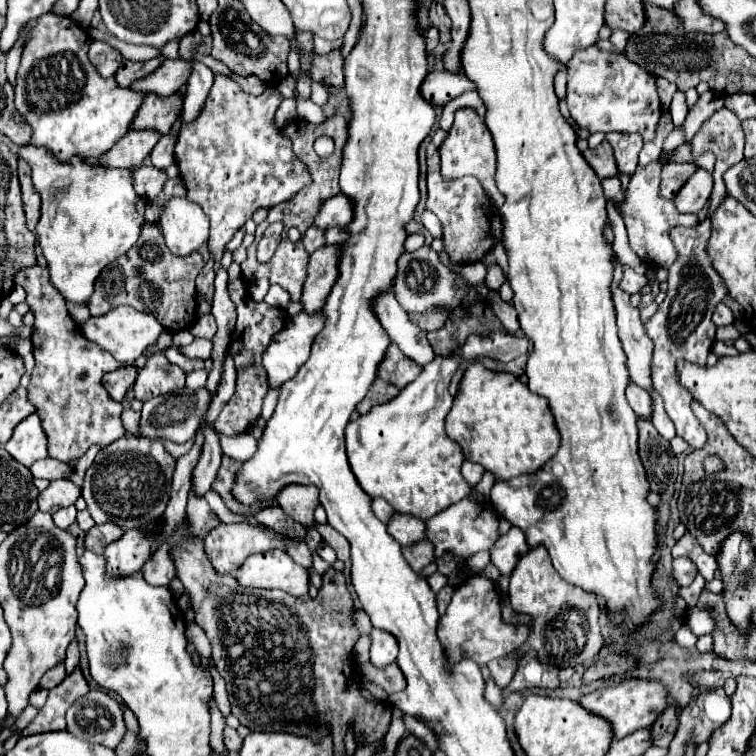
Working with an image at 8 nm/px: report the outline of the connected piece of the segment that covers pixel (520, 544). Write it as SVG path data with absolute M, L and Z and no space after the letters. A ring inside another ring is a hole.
M510 529L506 535L500 535L490 549L490 561L502 575L510 575L522 555L526 555L526 539L518 529Z

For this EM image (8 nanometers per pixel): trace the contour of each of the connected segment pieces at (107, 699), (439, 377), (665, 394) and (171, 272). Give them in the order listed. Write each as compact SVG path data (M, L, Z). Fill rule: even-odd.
M94 689L82 697L82 701L76 701L68 709L66 721L72 735L104 745L108 749L116 749L126 735L126 725L118 701L102 689Z
M504 331L470 335L466 339L466 343L462 347L454 349L450 355L446 355L446 357L436 355L434 361L424 365L422 373L412 383L408 383L400 391L398 397L394 397L388 403L372 407L370 413L361 415L356 421L348 423L348 427L346 427L346 451L348 451L350 469L356 475L360 487L370 497L386 499L394 511L410 513L410 515L414 515L422 521L434 517L436 513L444 511L446 507L450 507L450 505L458 503L460 499L468 497L470 487L466 485L466 481L462 481L462 475L460 475L460 467L464 463L462 451L458 449L458 443L450 441L450 437L444 431L444 421L446 421L446 415L452 409L452 401L454 401L454 397L448 393L450 379L454 377L458 365L464 363L464 361L490 357L490 359L508 363L508 361L516 359L518 355L526 355L526 351L528 351L528 339L526 337L518 339L518 337L514 337L510 333L504 333Z
M704 219L694 229L684 229L684 227L672 229L672 243L678 249L678 259L670 267L666 299L658 307L658 311L650 319L644 321L646 335L654 343L652 363L650 363L652 385L662 395L666 413L676 425L676 433L692 449L702 449L702 445L706 443L706 431L702 429L700 421L694 417L690 409L690 403L692 403L690 393L686 393L686 389L678 385L676 363L680 359L686 359L696 365L706 365L706 357L716 341L716 325L712 323L712 311L728 293L726 285L722 285L722 279L712 269L710 257L706 257L704 245L708 237L710 237L710 219Z
M144 223L140 239L132 245L132 249L120 257L118 261L110 263L98 277L98 285L94 297L90 297L90 313L100 317L118 305L130 305L138 311L152 313L158 317L160 325L166 331L182 331L194 325L198 317L198 299L194 279L204 267L204 259L198 251L188 257L178 257L166 249L164 237L154 223ZM190 267L192 267L192 281L190 281Z

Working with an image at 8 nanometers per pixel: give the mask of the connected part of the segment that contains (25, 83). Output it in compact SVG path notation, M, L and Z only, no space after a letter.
M46 13L30 35L14 87L14 105L32 127L28 145L50 149L58 161L70 161L70 157L96 161L128 133L130 121L144 101L142 93L118 87L114 79L98 77L86 55L90 37L70 17Z

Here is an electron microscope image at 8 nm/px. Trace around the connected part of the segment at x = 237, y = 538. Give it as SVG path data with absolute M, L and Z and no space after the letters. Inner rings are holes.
M244 521L232 525L222 523L214 529L214 533L210 533L210 537L206 537L204 549L218 573L234 575L248 555L270 549L286 549L286 543L284 535L274 529Z

